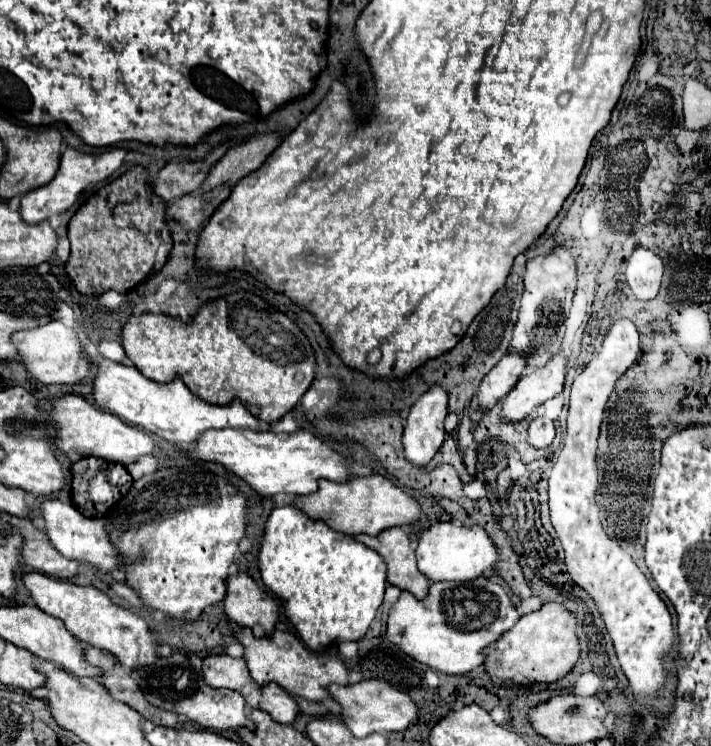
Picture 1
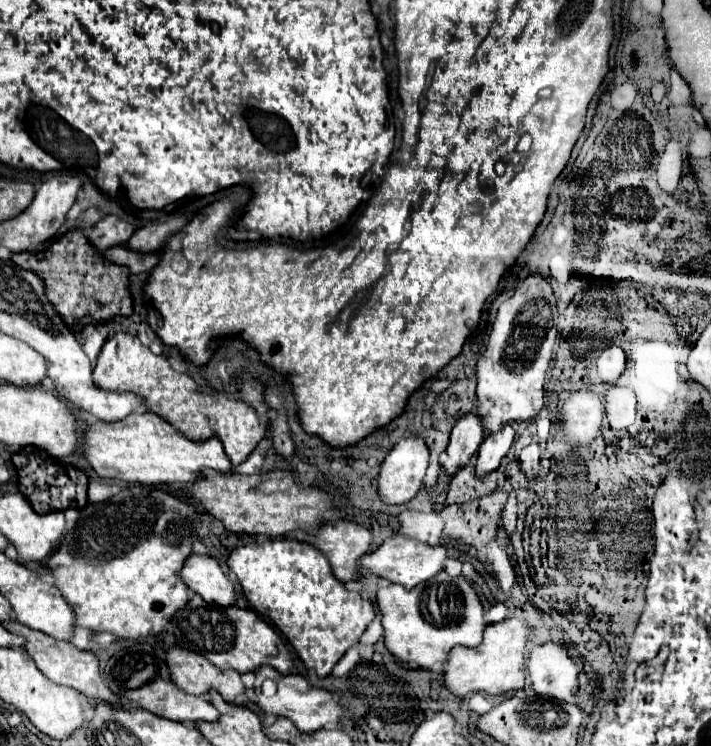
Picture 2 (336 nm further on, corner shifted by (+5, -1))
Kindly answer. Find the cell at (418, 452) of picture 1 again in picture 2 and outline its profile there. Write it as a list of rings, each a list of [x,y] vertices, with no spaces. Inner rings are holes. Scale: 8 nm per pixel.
[[[420,437],[402,439],[384,459],[378,477],[378,495],[386,505],[408,503],[422,487],[428,469],[428,447]]]

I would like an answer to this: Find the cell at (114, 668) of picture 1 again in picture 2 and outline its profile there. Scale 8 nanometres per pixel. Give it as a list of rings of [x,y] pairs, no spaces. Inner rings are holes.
[[[4,621],[4,625],[6,625],[6,629],[8,629],[10,633],[16,633],[16,635],[24,635],[24,637],[26,637],[26,645],[24,645],[26,653],[34,659],[34,663],[38,665],[38,669],[40,669],[50,681],[54,681],[54,683],[58,683],[58,685],[68,685],[68,687],[72,687],[72,689],[84,693],[84,695],[90,697],[90,699],[106,701],[106,703],[110,703],[110,705],[120,705],[120,699],[108,689],[106,681],[102,679],[100,669],[98,669],[98,659],[96,659],[94,653],[90,653],[90,651],[80,651],[80,649],[76,649],[76,647],[74,647],[72,643],[68,643],[68,641],[58,641],[58,639],[54,639],[54,637],[42,633],[42,631],[30,629],[30,627],[26,627],[26,625],[18,623],[18,621]]]

